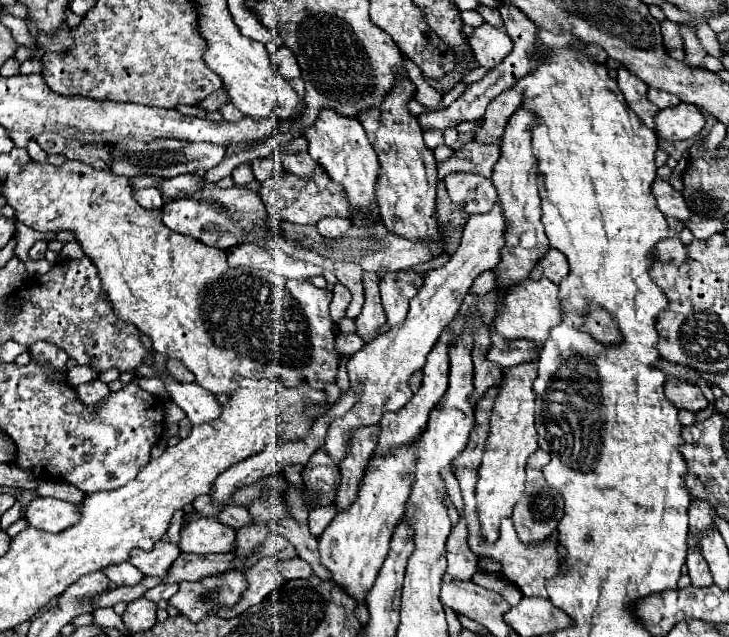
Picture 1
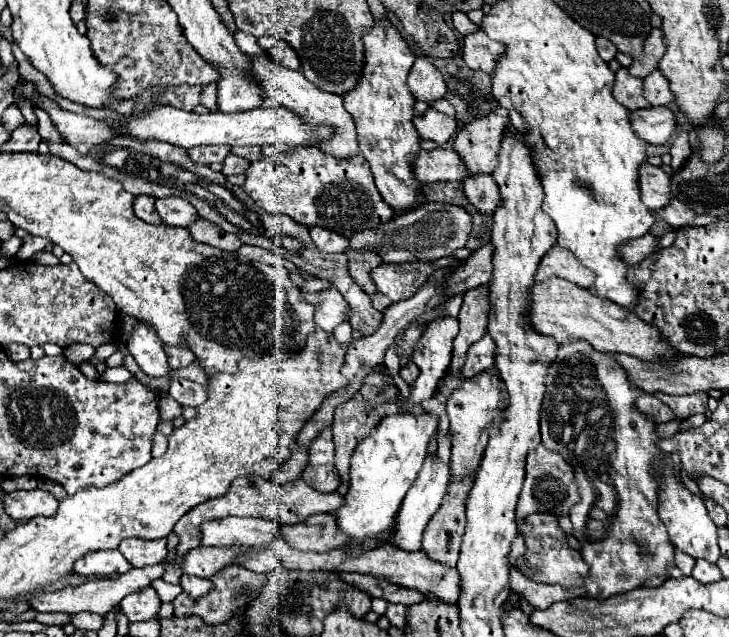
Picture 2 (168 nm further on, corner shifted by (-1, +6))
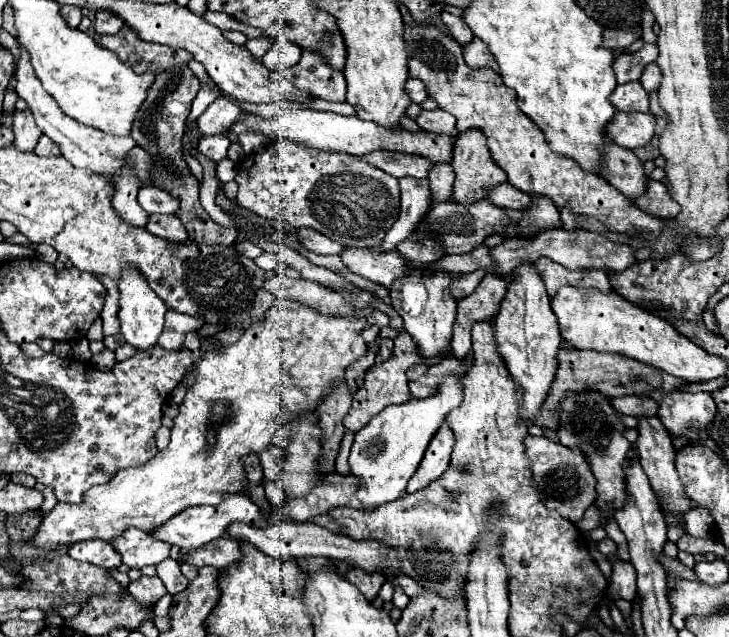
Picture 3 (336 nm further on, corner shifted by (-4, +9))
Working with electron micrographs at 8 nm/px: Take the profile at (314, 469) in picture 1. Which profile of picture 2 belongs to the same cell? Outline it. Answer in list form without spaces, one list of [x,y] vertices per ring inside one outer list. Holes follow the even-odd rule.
[[[324,429],[308,448],[308,462],[302,479],[322,493],[336,491],[340,477],[334,464],[335,446],[332,443],[332,431]]]

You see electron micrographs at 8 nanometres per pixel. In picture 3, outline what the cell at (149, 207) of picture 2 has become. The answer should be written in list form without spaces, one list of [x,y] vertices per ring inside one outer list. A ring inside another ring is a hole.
[[[151,214],[149,224],[147,224],[147,232],[153,234],[153,236],[163,238],[167,242],[173,242],[173,244],[185,244],[189,240],[187,230],[177,216]]]

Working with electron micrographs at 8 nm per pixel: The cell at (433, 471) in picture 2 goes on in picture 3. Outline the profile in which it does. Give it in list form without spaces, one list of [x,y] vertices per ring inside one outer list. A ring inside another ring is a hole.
[[[443,424],[437,430],[437,434],[433,436],[433,440],[429,442],[429,448],[425,452],[425,458],[421,460],[421,466],[417,468],[417,472],[409,480],[409,486],[407,486],[409,494],[429,486],[431,480],[437,480],[447,470],[453,446],[455,446],[453,432],[451,432],[451,428],[447,424]]]

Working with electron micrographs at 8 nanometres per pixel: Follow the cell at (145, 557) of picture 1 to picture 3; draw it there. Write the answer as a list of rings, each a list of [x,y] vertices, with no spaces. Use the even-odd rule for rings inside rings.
[[[137,528],[125,530],[125,534],[115,538],[111,544],[119,552],[123,564],[129,568],[143,568],[147,564],[157,566],[159,562],[169,558],[171,550],[171,544],[155,540],[151,534]]]

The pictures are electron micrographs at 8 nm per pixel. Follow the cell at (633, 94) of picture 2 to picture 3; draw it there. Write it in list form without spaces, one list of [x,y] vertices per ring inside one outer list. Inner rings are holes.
[[[627,82],[613,90],[609,102],[619,112],[649,112],[649,96],[641,82]]]

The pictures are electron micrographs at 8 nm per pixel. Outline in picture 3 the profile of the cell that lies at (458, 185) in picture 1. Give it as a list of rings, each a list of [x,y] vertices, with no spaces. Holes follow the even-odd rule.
[[[499,184],[491,190],[489,200],[493,200],[493,204],[497,204],[499,208],[513,208],[513,210],[527,210],[531,206],[531,196],[505,184]]]

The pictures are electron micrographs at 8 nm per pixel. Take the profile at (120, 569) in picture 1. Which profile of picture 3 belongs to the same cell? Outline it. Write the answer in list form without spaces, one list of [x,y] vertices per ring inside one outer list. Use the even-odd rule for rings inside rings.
[[[99,538],[93,542],[77,542],[77,546],[69,546],[67,554],[79,562],[89,562],[109,570],[121,566],[121,556],[115,552],[115,548],[109,542],[101,542]]]

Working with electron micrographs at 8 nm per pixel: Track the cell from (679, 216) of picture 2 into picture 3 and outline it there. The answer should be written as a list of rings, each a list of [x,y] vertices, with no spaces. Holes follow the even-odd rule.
[[[649,178],[649,194],[645,194],[645,198],[637,198],[635,204],[641,210],[661,220],[669,220],[679,214],[679,204],[671,200],[671,196],[667,194],[667,188],[661,182],[655,182],[651,178]]]

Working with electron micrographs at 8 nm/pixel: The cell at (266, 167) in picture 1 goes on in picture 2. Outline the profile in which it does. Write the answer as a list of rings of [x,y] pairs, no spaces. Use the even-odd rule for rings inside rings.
[[[230,153],[230,155],[224,159],[222,173],[228,177],[228,175],[234,175],[234,173],[244,173],[248,167],[250,167],[250,161],[248,161],[248,159]]]

